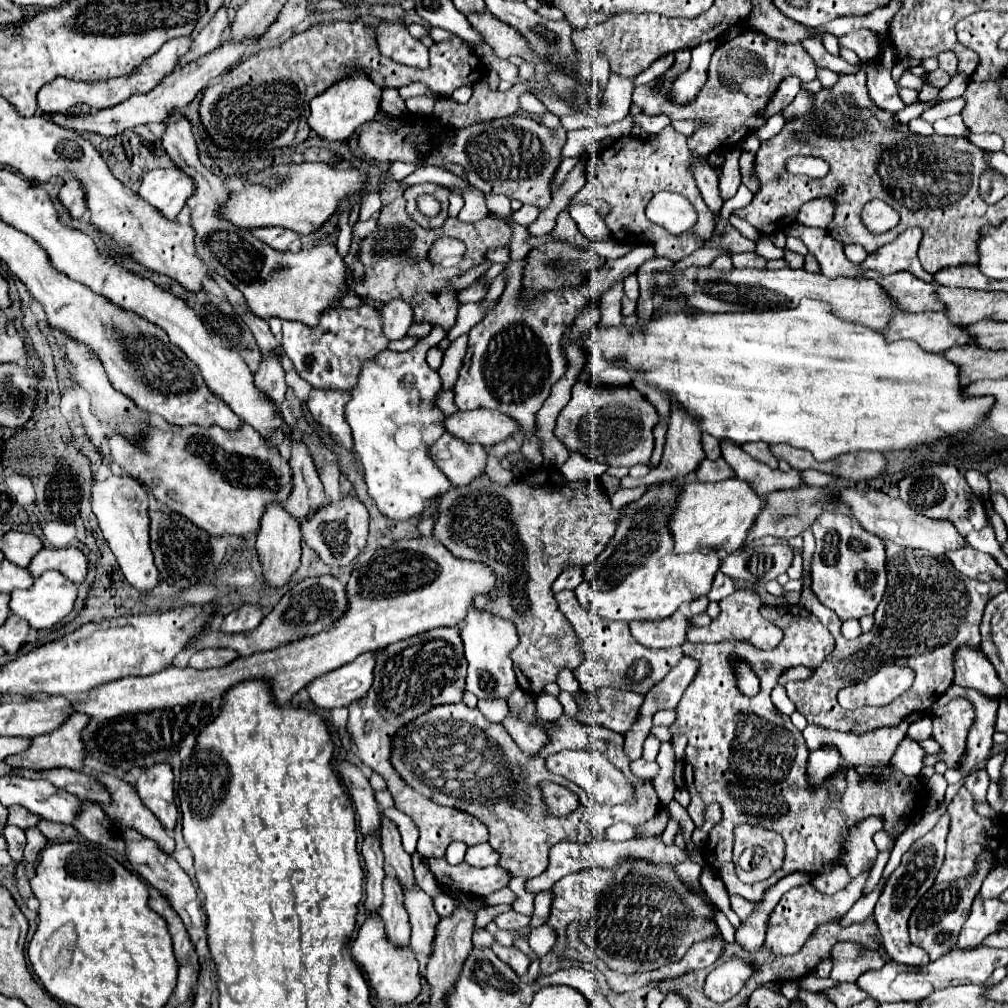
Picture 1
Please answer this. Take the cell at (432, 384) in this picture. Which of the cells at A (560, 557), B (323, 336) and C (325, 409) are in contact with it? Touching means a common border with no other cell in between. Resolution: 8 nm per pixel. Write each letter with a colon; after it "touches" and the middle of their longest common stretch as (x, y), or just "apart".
A: touches (443, 494)
B: touches (363, 364)
C: touches (347, 422)

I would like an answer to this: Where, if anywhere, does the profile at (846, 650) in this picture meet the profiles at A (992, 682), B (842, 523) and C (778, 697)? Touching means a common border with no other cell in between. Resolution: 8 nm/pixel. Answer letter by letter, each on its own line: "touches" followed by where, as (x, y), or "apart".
A: touches (953, 658)
B: touches (885, 577)
C: touches (790, 697)

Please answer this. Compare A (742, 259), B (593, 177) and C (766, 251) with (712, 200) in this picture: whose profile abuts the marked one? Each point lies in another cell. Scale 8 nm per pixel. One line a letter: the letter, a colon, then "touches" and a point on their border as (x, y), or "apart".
A: apart
B: touches (698, 186)
C: apart

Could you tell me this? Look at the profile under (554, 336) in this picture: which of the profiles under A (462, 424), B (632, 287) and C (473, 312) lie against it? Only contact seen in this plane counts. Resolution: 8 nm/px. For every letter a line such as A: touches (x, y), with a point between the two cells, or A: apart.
A: touches (496, 410)
B: touches (628, 276)
C: touches (493, 306)

